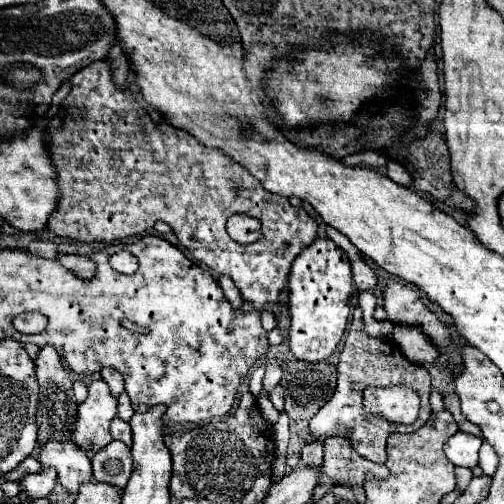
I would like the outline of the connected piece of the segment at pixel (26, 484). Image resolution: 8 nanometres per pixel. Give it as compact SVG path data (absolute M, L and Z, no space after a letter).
M42 469L38 473L30 473L20 479L20 487L30 495L32 499L48 497L56 485L56 471L54 469Z

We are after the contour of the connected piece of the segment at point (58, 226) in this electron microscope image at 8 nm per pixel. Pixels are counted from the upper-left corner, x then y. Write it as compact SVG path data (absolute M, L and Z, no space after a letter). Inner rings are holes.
M94 61L72 75L70 81L72 91L46 131L48 151L58 169L62 193L60 205L48 221L48 229L62 239L110 243L142 235L152 229L156 221L164 221L174 229L180 243L192 251L196 261L204 263L218 275L228 275L236 283L244 301L250 301L256 311L272 311L276 327L282 335L288 335L290 315L288 305L280 303L280 293L286 289L294 259L316 239L316 221L302 207L292 207L286 197L268 193L246 169L240 169L240 165L220 153L220 149L216 151L200 145L190 133L176 129L166 121L154 125L128 91L122 93L114 87L110 65L106 61ZM234 213L244 213L260 221L262 237L256 243L240 245L230 239L226 221Z

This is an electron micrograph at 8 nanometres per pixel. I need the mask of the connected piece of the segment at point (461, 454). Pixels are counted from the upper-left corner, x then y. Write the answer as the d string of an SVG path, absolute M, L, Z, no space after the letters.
M458 431L456 435L452 435L448 439L448 443L444 445L444 453L446 457L460 467L468 467L474 469L478 465L478 451L480 451L482 439L470 433L462 433Z

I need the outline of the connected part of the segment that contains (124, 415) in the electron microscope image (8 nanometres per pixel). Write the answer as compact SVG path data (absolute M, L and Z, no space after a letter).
M126 393L118 395L118 417L124 421L130 421L130 417L134 415L134 409L130 405L130 397Z

